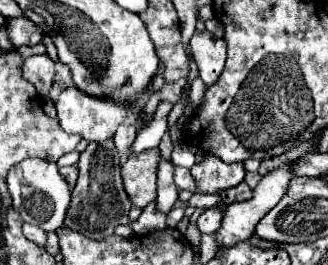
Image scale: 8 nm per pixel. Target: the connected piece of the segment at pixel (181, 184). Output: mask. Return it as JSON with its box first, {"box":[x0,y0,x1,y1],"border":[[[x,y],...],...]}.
{"box":[174,167,200,195],"border":[[[176,167],[176,169],[174,169],[174,181],[176,181],[178,189],[186,189],[186,191],[190,191],[192,195],[200,195],[200,193],[198,193],[198,187],[196,187],[194,179],[190,177],[190,171],[188,171],[188,169]]]}

